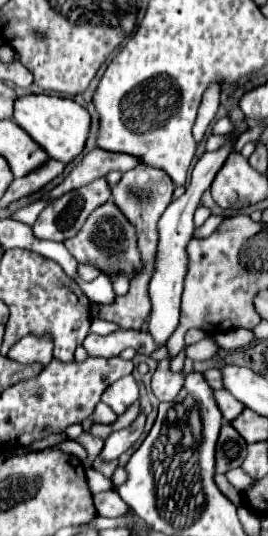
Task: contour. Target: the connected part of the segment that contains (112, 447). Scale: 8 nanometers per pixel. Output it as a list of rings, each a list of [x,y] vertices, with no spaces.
[[[139,413],[137,419],[121,429],[121,431],[113,431],[107,439],[105,439],[105,447],[101,451],[101,457],[111,461],[111,459],[117,459],[121,453],[125,453],[143,433],[143,427],[145,427],[145,413]]]

